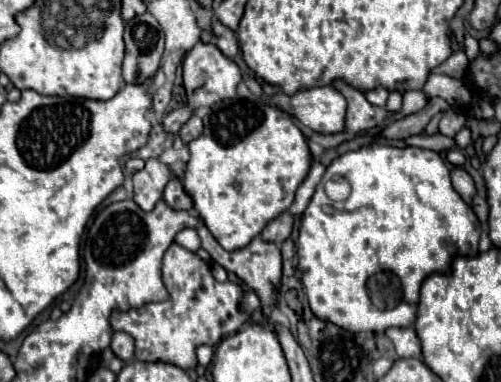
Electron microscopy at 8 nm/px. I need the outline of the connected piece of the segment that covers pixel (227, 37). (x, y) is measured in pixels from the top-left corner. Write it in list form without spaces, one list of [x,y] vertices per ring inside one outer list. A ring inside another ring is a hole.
[[[213,19],[213,33],[215,33],[215,45],[227,55],[227,57],[235,57],[239,53],[239,43],[237,43],[237,37],[235,33],[221,25],[217,19]]]

